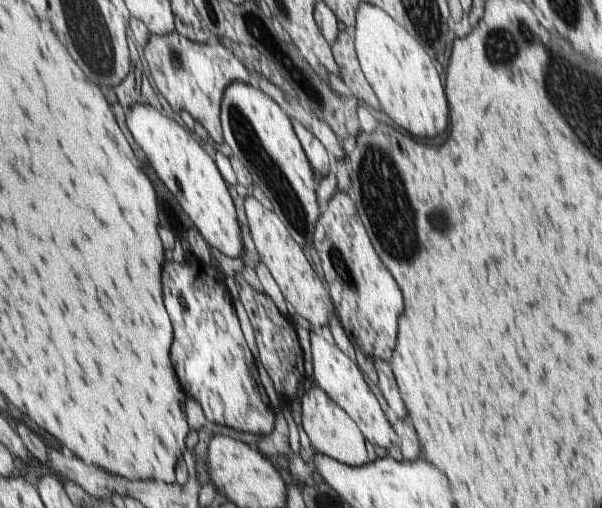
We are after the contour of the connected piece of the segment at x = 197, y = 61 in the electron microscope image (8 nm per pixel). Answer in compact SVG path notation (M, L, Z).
M174 30L170 35L154 35L148 38L146 47L142 48L146 61L150 65L150 75L156 83L158 91L166 99L166 107L175 113L186 113L194 121L199 122L214 141L222 143L223 131L220 127L220 105L224 91L230 83L251 83L252 77L242 60L234 55L228 44L221 41L212 41L202 45L182 37Z

